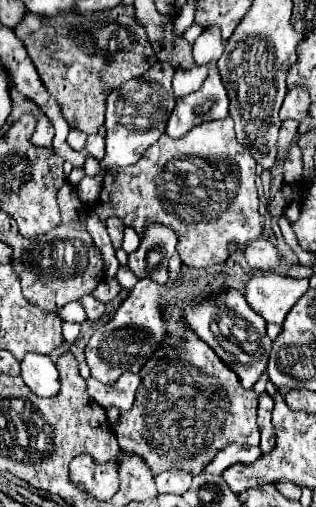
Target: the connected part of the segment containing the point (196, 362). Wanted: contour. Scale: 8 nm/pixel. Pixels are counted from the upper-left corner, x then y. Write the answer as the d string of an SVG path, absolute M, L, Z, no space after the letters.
M187 332L185 342L177 346L177 354L169 354L165 362L165 368L155 368L141 380L133 408L125 412L125 416L119 416L115 436L121 444L121 450L141 456L155 476L171 468L199 476L213 456L233 442L259 446L257 394L253 390L245 390L239 376L227 364L221 364L219 356L201 338L197 338L193 332Z

